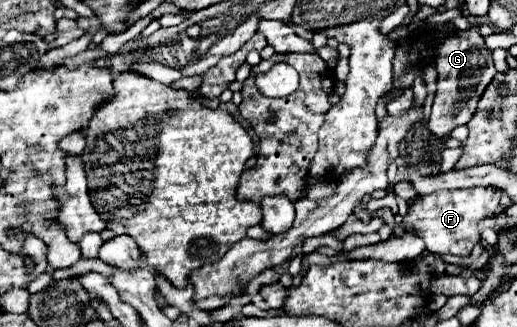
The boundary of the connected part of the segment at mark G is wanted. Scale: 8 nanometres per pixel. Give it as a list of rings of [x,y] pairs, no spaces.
[[[473,25],[469,31],[463,31],[459,37],[447,37],[439,43],[437,55],[435,55],[435,67],[439,73],[437,81],[437,95],[433,101],[433,111],[427,121],[429,131],[433,133],[435,141],[449,137],[449,133],[471,121],[473,113],[477,111],[477,103],[487,89],[487,85],[495,77],[495,65],[491,51],[485,47],[483,37],[477,33],[479,25]]]

